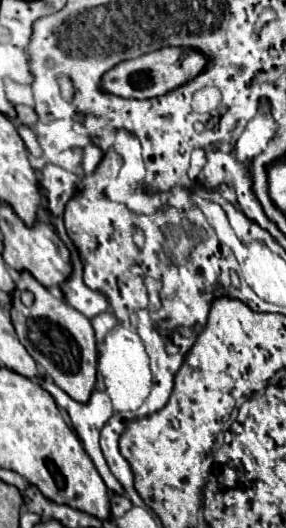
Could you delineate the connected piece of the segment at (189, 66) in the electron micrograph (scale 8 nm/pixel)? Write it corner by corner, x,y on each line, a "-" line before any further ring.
166,46
156,52
148,52
144,56
138,56
134,60
124,60
118,66
114,66
110,72
104,74
102,78
102,88
110,94
122,96
122,98
158,98
164,96
190,80
194,80
204,68
208,66
208,58
192,48
176,48
176,46

